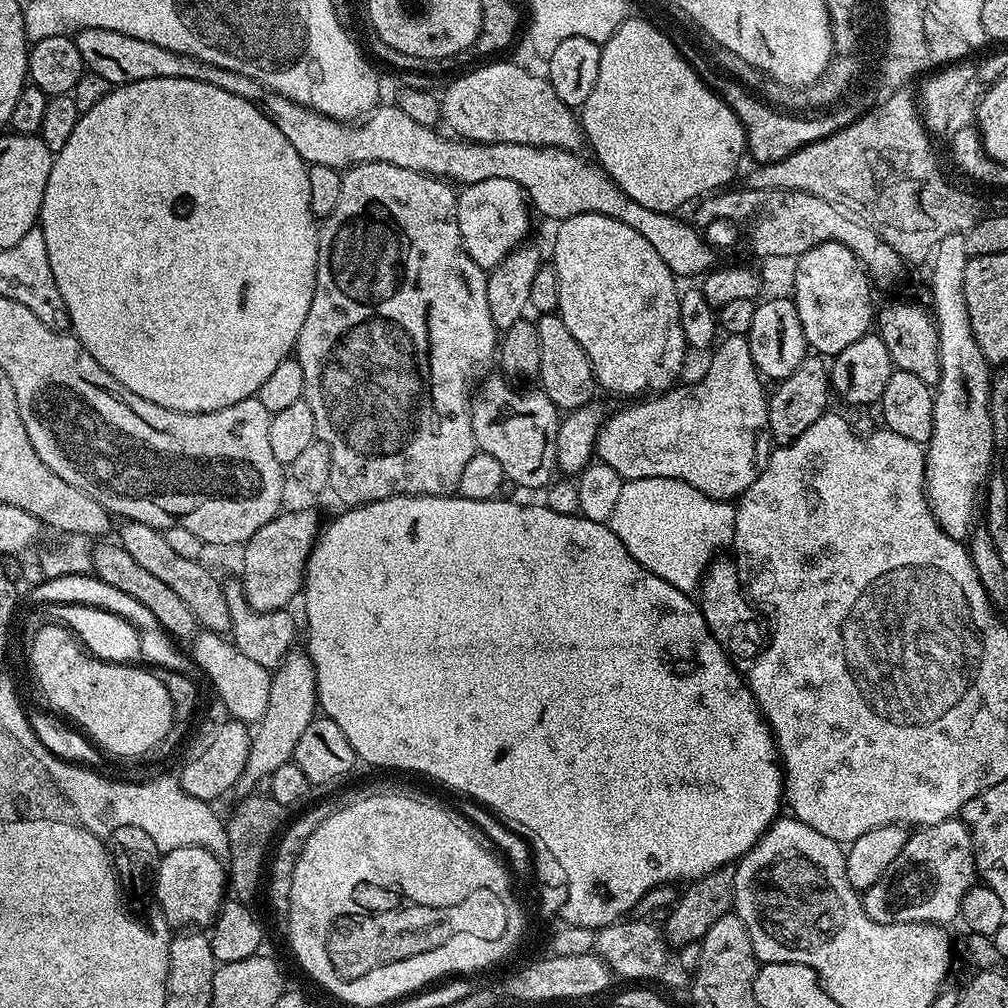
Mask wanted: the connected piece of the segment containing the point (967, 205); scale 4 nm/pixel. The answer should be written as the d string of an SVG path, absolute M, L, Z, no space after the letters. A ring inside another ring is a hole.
M907 87L889 91L881 108L872 108L865 116L853 119L845 128L832 130L821 140L808 140L802 150L794 150L786 158L769 164L756 164L746 180L747 187L756 192L783 194L785 192L805 192L838 206L847 216L865 224L874 234L886 241L909 265L920 264L929 259L946 235L967 233L979 220L984 219L986 209L976 196L955 188L940 173L940 164L932 153L933 141L924 126L917 101Z

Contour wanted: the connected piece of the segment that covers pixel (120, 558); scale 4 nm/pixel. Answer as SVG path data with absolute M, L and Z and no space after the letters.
M100 542L92 549L92 567L91 571L99 580L106 582L106 586L114 586L114 590L122 590L122 594L130 594L130 598L134 598L134 602L142 602L142 606L146 606L146 610L150 610L150 614L154 614L154 618L158 618L161 629L178 639L187 641L196 635L198 625L194 614L190 614L190 606L186 606L186 602L182 602L182 598L178 598L178 594L174 594L174 590L170 590L170 586L166 586L166 582L161 582L155 574L149 574L142 565L134 562L131 554L126 554L126 550L118 542L112 544L104 544L108 542Z

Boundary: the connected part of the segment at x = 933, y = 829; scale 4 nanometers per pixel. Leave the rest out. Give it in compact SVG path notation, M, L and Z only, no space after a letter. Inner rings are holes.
M953 818L913 831L902 854L886 866L882 878L862 896L864 912L883 924L939 924L948 926L960 915L962 898L978 880L972 839L963 820Z

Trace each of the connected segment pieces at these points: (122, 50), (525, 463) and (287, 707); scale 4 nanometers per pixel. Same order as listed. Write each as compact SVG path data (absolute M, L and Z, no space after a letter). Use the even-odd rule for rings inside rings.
M81 28L75 33L74 39L78 54L82 54L85 69L94 74L102 74L109 86L146 82L146 78L190 78L218 86L218 90L226 90L230 94L238 94L238 98L246 98L250 103L263 108L274 126L278 126L278 130L286 134L290 146L298 150L307 165L317 164L347 170L353 164L386 162L402 166L406 170L425 172L428 176L439 176L441 180L456 186L467 186L486 178L510 178L518 182L531 207L535 211L537 208L551 222L559 222L578 214L602 214L638 230L638 234L642 234L642 238L646 238L646 242L650 242L650 246L658 250L658 258L666 262L668 269L677 278L699 277L713 267L712 248L695 232L697 229L691 223L683 224L682 221L675 220L675 215L650 210L634 202L634 198L627 196L613 180L608 179L607 172L599 163L591 159L583 160L576 156L580 154L575 151L522 146L512 142L474 144L448 134L439 136L435 127L427 128L422 126L422 122L414 122L414 118L409 118L392 102L388 102L385 108L380 106L369 112L359 123L332 120L306 106L290 102L290 98L282 98L282 94L267 91L257 80L246 78L241 72L231 72L193 56L166 50L166 46L146 42L146 38L130 38L130 34L118 34L118 30Z
M496 376L490 377L477 392L475 389L470 400L477 449L499 462L509 485L547 489L558 472L556 435L560 429L561 413L543 390L515 392L507 379Z
M293 650L272 672L270 682L270 699L266 702L266 714L255 725L250 742L250 758L246 758L246 770L238 778L234 792L237 797L251 796L256 788L265 783L278 766L292 763L294 746L298 746L298 738L306 731L306 726L318 715L316 698L316 668L307 651Z

